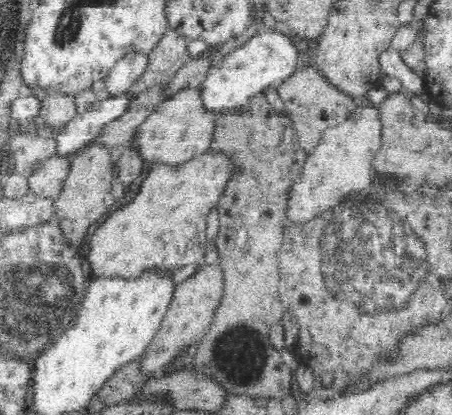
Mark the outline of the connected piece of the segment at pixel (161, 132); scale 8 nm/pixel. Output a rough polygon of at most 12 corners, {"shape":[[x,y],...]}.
{"shape":[[184,87],[135,132],[142,160],[209,152],[218,114]]}

